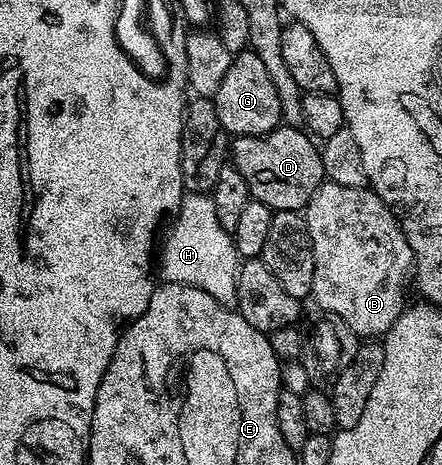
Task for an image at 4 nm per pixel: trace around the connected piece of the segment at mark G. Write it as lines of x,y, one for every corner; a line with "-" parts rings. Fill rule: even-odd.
250,48
240,50
238,54
232,57
229,72
225,72
225,78
221,80
221,88
217,88
217,92
213,95
213,101
217,108
217,120
220,127
228,135
236,138
268,134
280,125
281,100
277,100
277,88
273,88
273,80
269,80
269,71
265,69
265,63
261,61
261,56
257,56
255,51

